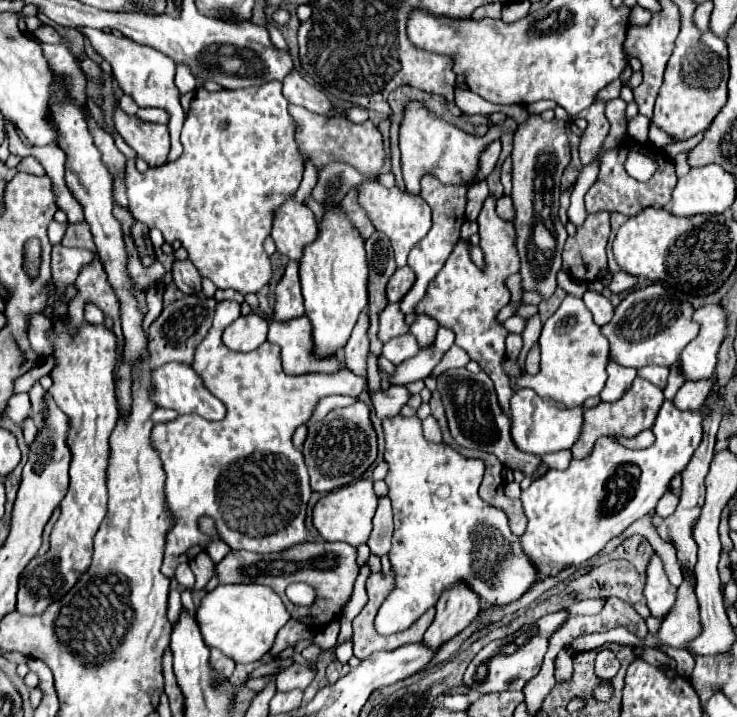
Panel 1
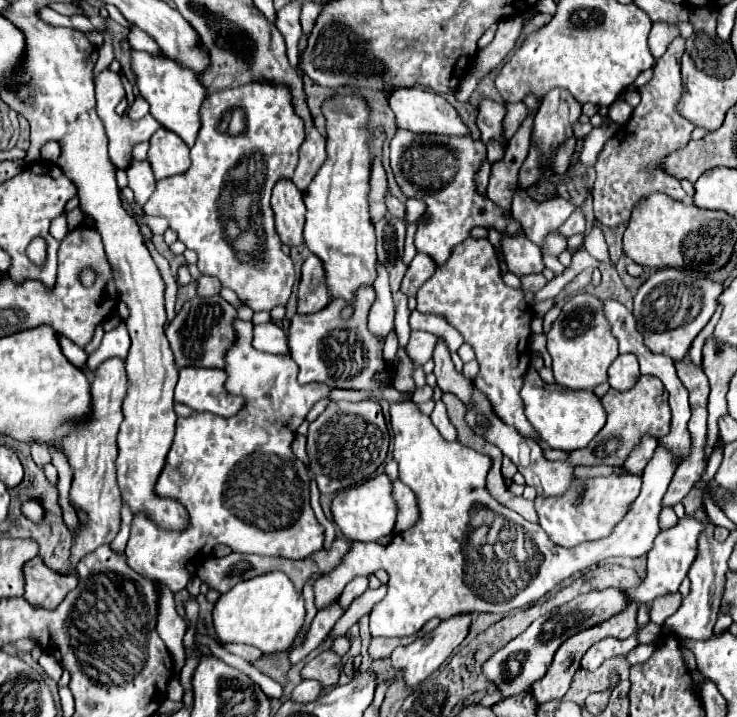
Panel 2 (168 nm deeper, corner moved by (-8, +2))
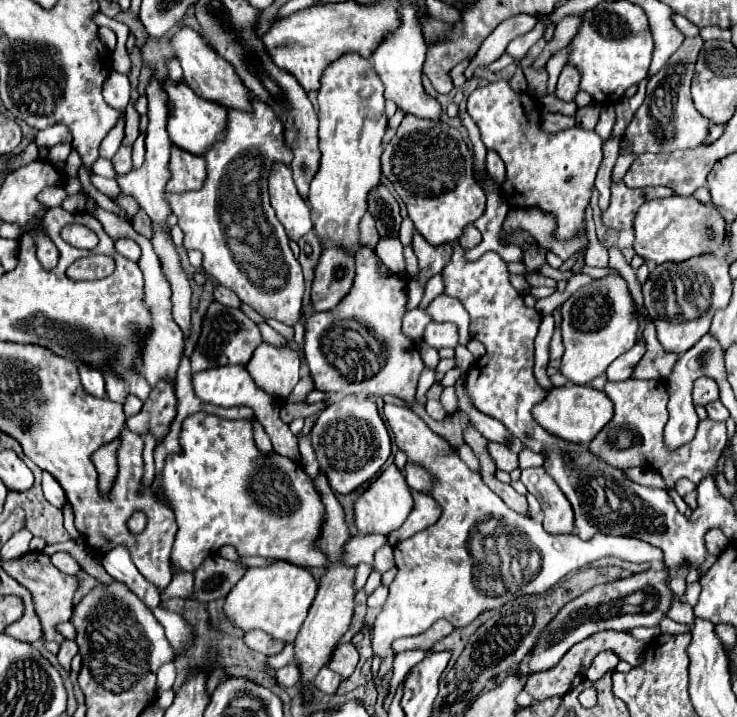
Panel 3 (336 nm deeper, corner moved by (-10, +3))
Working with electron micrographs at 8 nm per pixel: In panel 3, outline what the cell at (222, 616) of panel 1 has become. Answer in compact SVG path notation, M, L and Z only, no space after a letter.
M278 561L268 567L254 567L248 569L246 575L228 593L224 613L232 621L232 625L244 633L252 629L262 629L272 639L292 643L316 597L316 589L318 583L308 571L286 561Z

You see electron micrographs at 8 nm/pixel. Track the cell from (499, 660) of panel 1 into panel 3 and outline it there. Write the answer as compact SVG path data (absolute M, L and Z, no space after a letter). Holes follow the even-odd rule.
M652 567L642 573L634 573L626 579L618 579L612 583L602 583L580 597L566 603L554 619L542 629L542 633L536 637L536 643L528 655L526 661L526 673L540 673L552 669L562 655L578 641L604 631L604 629L616 629L616 631L630 631L634 627L654 627L660 623L660 619L666 615L670 607L670 591L666 587L668 573L662 567ZM640 591L640 599L636 601L632 595Z

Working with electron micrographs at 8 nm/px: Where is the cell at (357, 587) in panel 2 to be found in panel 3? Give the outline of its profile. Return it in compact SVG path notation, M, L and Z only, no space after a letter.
M386 545L386 547L382 547L382 549L376 551L372 567L374 567L378 573L384 573L384 571L388 571L388 569L394 567L394 555L392 555L392 547L390 547L390 545Z

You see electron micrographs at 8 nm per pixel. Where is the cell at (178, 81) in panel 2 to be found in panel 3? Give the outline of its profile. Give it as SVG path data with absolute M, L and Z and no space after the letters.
M164 79L162 87L164 87L164 93L168 95L168 103L172 107L172 113L168 115L168 135L170 135L172 143L192 155L204 155L204 151L212 143L216 143L222 137L222 133L226 131L224 107L216 101L196 95L184 81L176 83L172 79Z

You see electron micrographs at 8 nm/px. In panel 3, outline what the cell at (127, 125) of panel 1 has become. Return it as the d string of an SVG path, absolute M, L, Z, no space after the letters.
M172 145L170 151L170 181L166 183L166 191L180 193L200 189L206 175L206 163L202 157L188 155L188 151Z

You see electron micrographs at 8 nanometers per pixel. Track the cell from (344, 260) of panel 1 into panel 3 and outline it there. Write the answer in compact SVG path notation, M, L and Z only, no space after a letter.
M342 55L328 65L318 91L320 117L320 169L312 179L308 205L314 213L314 233L318 239L328 239L332 245L354 255L360 245L360 221L368 213L368 193L378 187L382 137L386 131L384 115L384 85L374 67L360 55Z

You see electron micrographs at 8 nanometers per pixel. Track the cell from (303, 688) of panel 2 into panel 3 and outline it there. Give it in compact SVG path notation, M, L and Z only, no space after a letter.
M322 667L322 669L318 671L316 679L314 679L314 687L316 687L318 691L322 691L322 693L332 695L332 693L338 689L340 681L342 681L340 675L336 675L334 671L330 671L328 667Z

